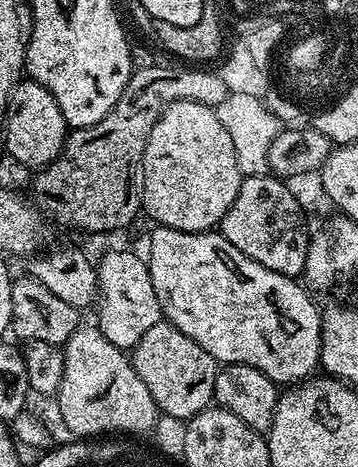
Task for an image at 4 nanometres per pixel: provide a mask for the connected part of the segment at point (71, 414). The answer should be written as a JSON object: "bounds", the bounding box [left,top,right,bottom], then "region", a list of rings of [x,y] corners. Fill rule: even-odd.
{"bounds":[57,326,161,438],"region":[[[81,326],[62,345],[65,357],[65,374],[57,393],[65,424],[75,438],[103,438],[108,434],[126,434],[128,437],[143,436],[154,433],[156,420],[161,413],[153,402],[153,394],[149,394],[149,386],[141,382],[141,374],[131,364],[130,355],[124,349],[113,346],[105,334],[101,334],[98,326]]]}

